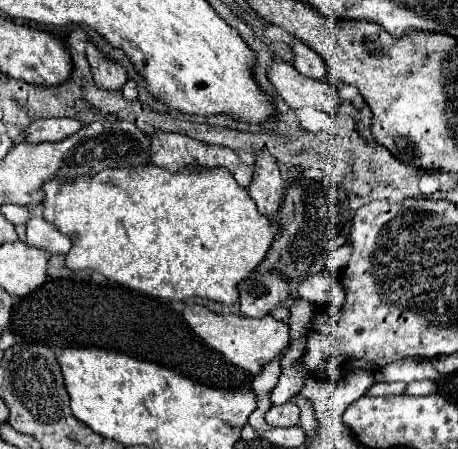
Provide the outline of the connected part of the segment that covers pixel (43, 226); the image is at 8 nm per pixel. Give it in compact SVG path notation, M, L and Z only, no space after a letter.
M42 217L28 219L26 243L46 253L62 253L62 255L66 255L72 247L72 239L68 239L66 235L60 235L60 231L56 231L56 227L52 227L50 223L44 223Z

